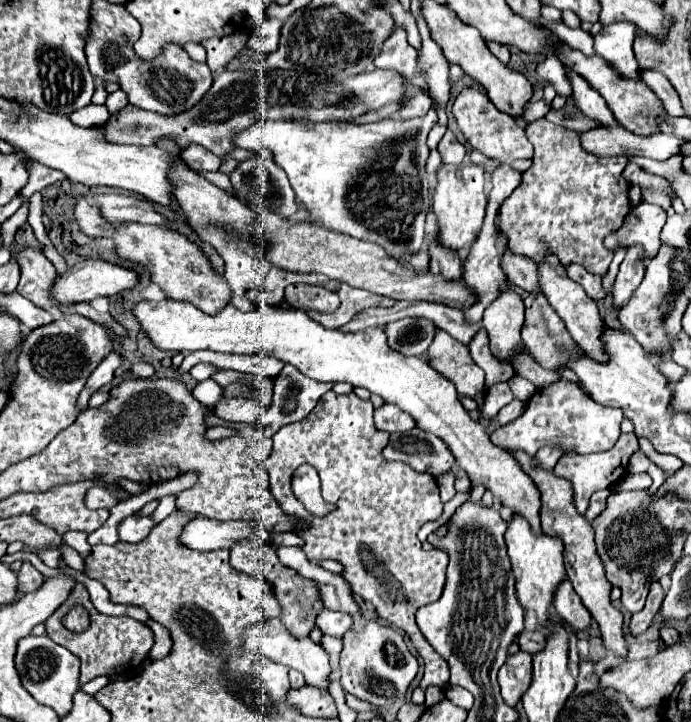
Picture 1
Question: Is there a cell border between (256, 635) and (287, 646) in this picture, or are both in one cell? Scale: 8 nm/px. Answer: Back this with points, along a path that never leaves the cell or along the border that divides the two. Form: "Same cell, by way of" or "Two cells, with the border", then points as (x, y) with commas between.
Same cell, by way of (272, 642)

